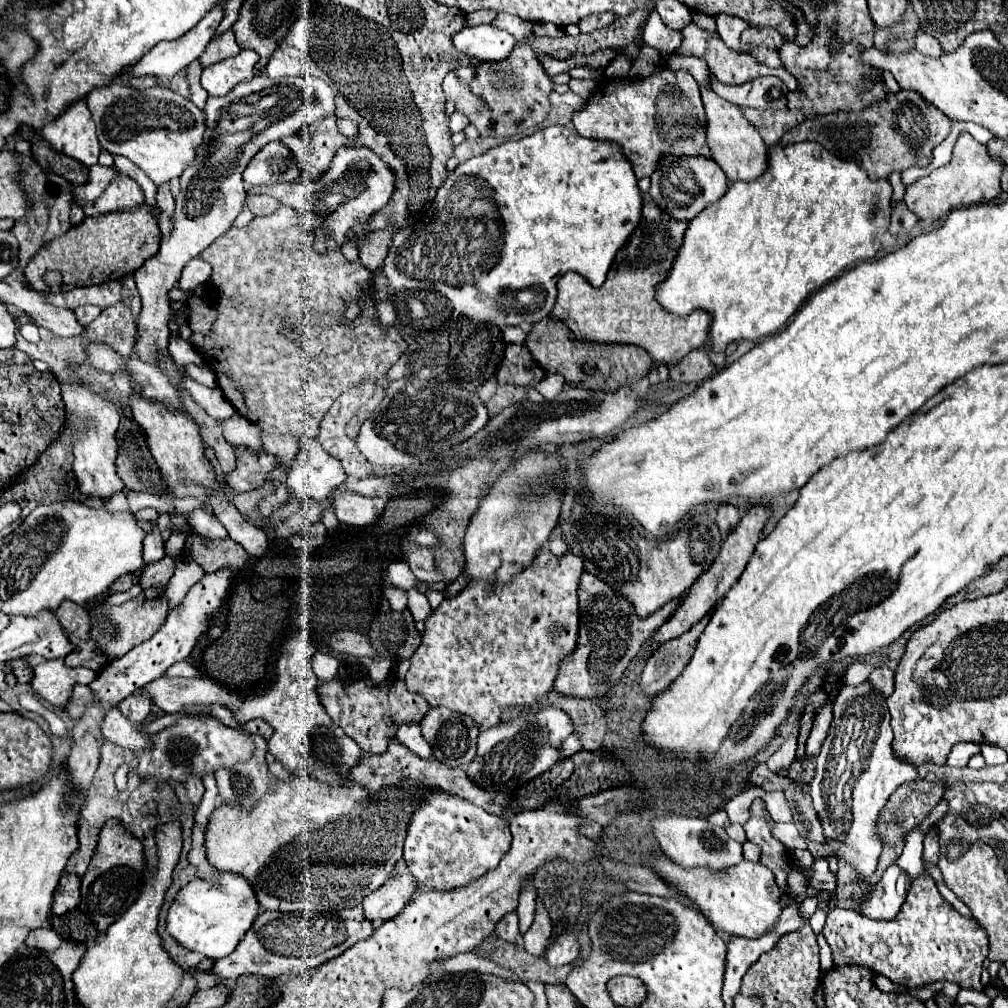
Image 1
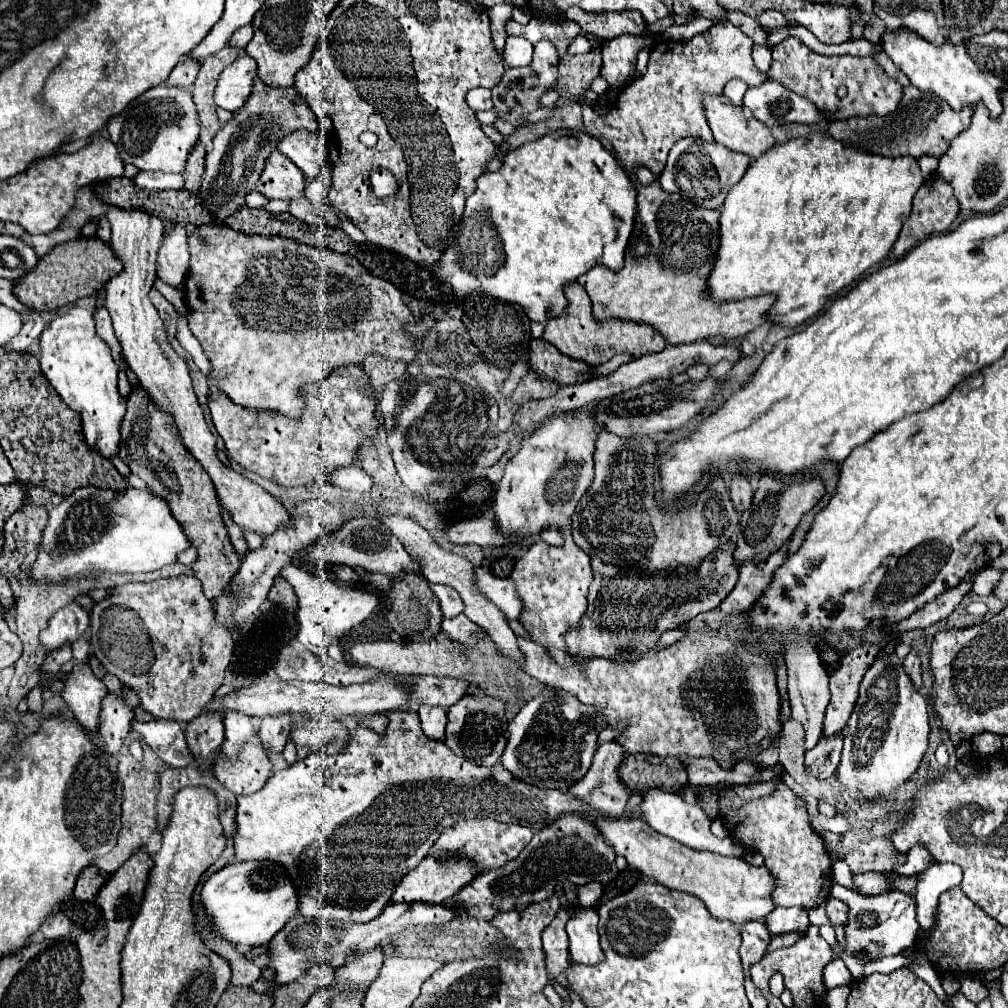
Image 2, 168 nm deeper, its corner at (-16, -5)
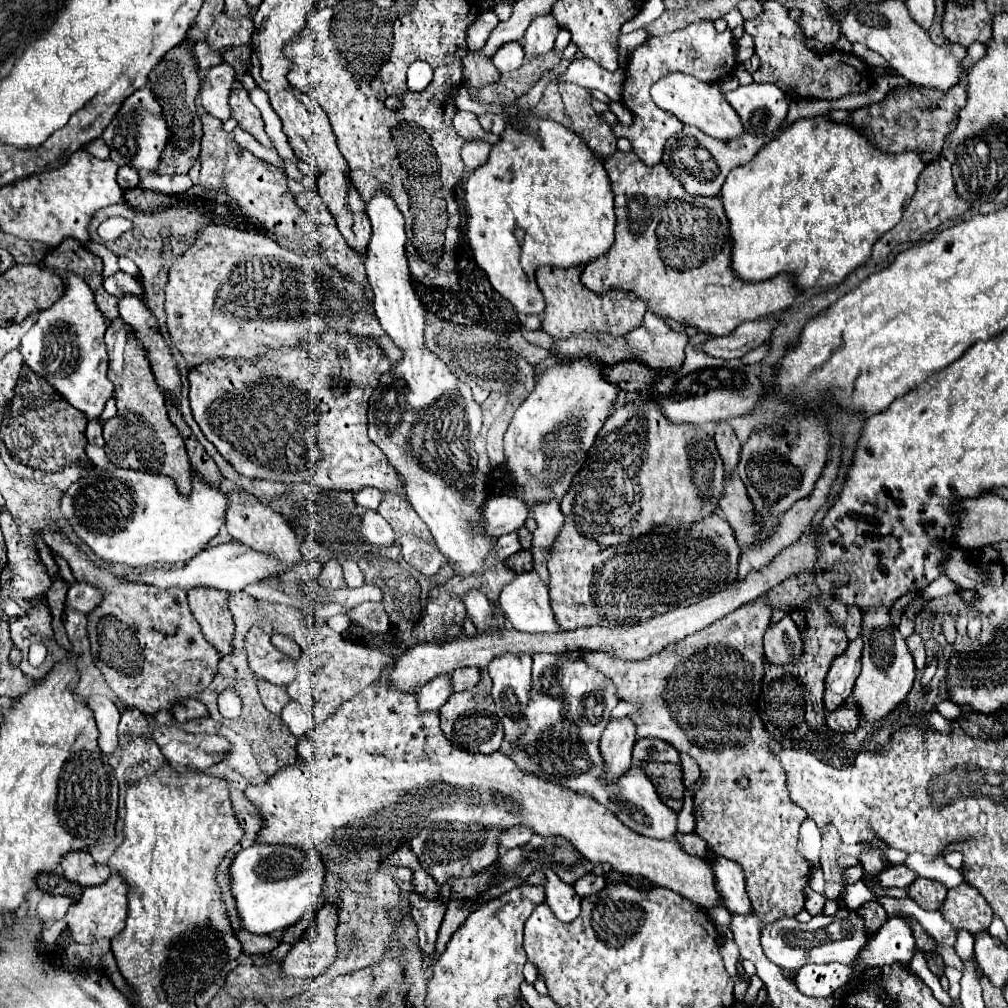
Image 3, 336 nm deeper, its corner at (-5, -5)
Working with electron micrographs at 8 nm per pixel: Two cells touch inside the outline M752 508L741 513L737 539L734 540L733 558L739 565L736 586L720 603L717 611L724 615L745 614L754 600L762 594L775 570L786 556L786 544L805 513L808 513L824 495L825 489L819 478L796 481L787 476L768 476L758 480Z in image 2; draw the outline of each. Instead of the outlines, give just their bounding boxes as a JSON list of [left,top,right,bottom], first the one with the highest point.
[[733,474,825,565],[717,546,786,615]]

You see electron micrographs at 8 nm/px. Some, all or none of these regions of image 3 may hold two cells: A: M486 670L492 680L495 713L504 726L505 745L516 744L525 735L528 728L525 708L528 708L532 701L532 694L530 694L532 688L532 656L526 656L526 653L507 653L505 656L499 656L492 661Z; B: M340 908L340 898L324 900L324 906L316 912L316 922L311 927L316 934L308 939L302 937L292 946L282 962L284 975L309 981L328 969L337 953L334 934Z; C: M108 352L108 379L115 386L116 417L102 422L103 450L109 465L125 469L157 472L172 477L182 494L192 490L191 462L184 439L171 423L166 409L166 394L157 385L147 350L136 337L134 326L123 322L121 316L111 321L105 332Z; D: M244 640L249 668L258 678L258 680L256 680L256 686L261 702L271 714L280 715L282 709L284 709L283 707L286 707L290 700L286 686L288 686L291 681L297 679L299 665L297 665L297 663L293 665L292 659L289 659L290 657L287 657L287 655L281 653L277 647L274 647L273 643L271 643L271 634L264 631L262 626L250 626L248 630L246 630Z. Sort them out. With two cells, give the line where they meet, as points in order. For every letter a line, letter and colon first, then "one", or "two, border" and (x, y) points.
A: one
B: one
C: one
D: two, border (258, 678), (265, 678), (275, 684), (286, 685)

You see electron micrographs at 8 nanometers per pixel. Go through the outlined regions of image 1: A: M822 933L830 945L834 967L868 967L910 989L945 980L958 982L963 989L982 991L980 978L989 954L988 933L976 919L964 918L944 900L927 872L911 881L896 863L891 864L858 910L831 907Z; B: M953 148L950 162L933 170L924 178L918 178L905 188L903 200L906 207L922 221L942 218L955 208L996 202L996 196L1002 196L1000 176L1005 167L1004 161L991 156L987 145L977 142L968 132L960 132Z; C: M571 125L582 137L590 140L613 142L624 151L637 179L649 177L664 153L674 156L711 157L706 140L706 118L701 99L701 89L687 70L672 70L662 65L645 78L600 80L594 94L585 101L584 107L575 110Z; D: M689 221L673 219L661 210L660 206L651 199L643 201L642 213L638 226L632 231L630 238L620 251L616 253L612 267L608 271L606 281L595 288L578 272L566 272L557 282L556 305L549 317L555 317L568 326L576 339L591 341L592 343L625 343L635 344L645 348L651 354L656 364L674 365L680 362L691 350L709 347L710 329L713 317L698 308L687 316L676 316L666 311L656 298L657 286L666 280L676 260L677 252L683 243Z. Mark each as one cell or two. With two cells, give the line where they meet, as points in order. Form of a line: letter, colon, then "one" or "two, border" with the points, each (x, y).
A: two, border (911, 881), (900, 911), (893, 919), (870, 919), (854, 911)
B: one
C: one
D: one

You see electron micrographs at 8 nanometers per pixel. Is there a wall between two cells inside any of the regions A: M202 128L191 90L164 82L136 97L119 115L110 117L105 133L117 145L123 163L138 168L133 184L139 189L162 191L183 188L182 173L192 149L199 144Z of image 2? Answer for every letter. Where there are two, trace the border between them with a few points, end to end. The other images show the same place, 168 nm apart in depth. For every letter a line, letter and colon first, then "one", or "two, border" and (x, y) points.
A: two, border (139, 170), (157, 170), (181, 174)

